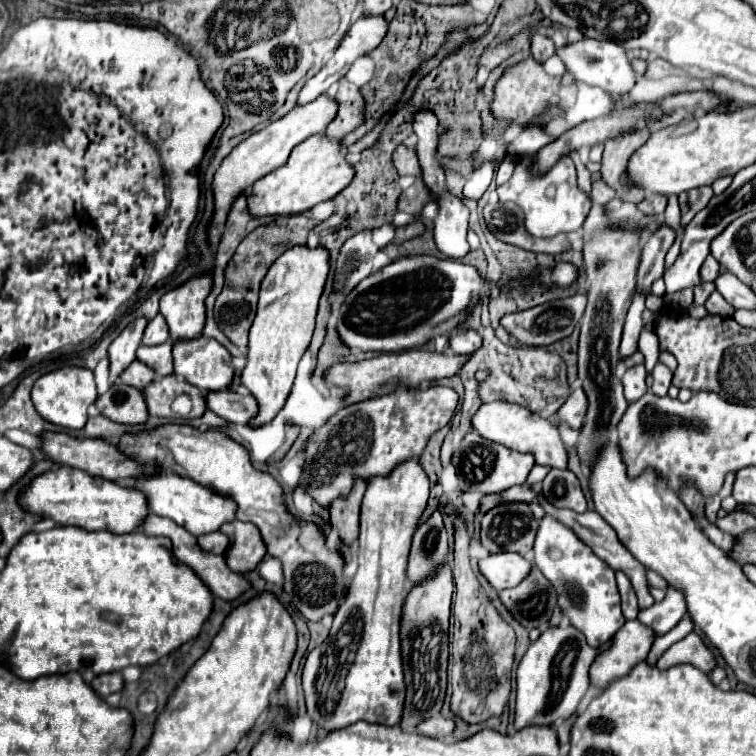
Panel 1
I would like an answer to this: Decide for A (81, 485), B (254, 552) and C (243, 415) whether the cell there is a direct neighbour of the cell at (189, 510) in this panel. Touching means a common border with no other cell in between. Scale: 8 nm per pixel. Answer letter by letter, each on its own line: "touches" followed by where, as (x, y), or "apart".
A: touches (142, 495)
B: touches (225, 523)
C: apart

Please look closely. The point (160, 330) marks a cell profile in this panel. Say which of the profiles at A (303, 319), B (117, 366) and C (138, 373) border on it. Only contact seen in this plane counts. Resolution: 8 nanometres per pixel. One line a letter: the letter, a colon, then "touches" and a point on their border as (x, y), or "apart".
A: apart
B: touches (143, 332)
C: apart

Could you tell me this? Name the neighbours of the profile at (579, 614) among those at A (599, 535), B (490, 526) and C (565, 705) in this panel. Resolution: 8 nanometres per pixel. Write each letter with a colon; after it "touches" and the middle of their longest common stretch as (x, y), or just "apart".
A: touches (582, 541)
B: touches (534, 537)
C: touches (583, 635)

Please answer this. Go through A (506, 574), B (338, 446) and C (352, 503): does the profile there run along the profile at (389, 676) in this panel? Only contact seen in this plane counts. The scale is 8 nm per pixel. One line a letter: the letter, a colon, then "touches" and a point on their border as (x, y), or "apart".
A: apart
B: touches (393, 469)
C: touches (359, 515)

